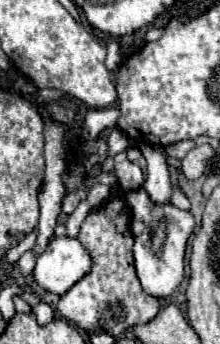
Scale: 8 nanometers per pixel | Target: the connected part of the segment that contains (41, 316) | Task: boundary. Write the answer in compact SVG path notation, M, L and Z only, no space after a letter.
M41 302L35 307L36 320L39 325L45 325L53 320L54 310L46 303Z

